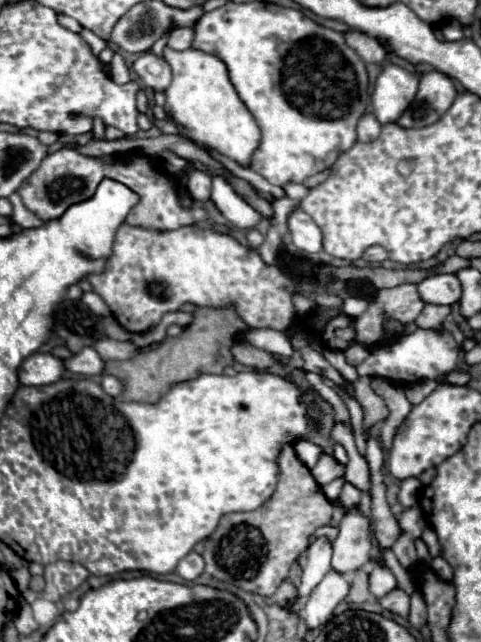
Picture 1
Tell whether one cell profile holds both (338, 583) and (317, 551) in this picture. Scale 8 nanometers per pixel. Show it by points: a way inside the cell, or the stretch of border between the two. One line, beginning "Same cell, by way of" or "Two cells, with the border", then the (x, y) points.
Two cells, with the border (300, 616), (314, 588), (331, 569)

